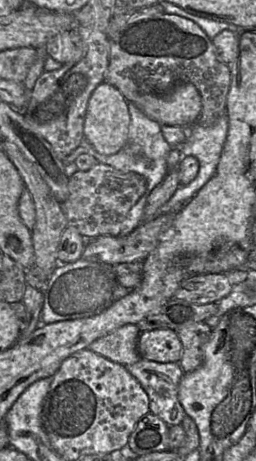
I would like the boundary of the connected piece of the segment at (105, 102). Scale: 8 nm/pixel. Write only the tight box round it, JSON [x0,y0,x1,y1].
[84,82,129,155]

